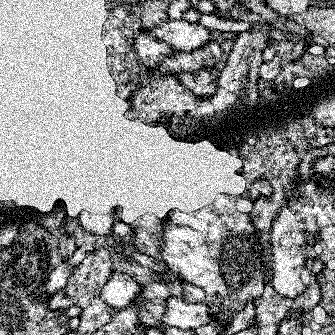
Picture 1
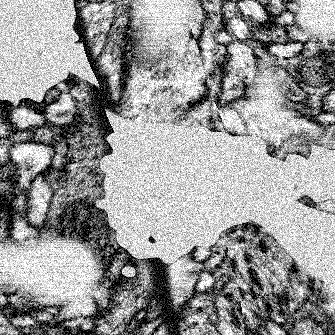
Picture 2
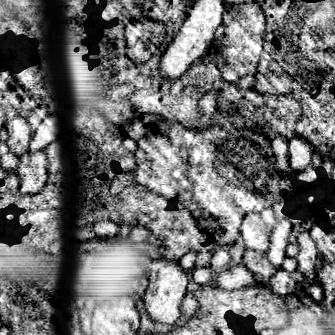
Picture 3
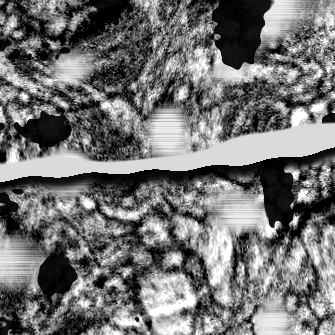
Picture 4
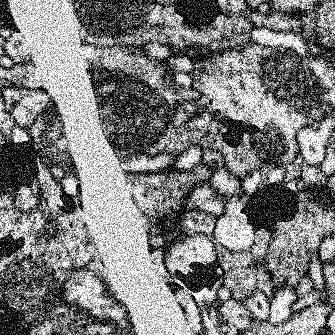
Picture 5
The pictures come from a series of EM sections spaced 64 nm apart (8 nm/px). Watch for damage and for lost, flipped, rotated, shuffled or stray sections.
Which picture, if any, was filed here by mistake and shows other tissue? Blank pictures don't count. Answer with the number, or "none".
none

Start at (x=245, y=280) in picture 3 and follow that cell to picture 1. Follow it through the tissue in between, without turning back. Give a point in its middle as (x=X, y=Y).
(x=118, y=293)

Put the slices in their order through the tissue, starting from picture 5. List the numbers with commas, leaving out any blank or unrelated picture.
5, 3, 4, 1, 2

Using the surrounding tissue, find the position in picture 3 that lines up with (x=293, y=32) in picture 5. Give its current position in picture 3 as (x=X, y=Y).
(x=269, y=117)

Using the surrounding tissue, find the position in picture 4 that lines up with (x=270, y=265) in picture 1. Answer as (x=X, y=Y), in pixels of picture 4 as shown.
(x=265, y=91)

